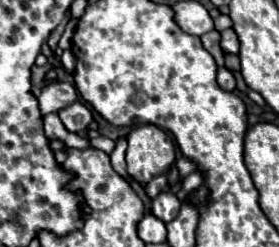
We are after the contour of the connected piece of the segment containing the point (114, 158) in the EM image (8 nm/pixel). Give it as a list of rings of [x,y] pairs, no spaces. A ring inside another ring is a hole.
[[[120,138],[120,150],[119,148],[115,148],[113,152],[110,154],[110,160],[113,169],[121,175],[126,181],[131,182],[131,177],[127,173],[126,170],[126,161],[125,161],[125,152],[127,149],[127,140],[126,138]]]

